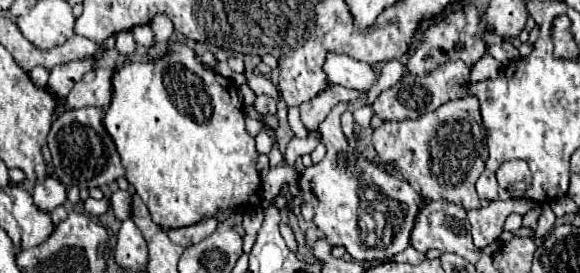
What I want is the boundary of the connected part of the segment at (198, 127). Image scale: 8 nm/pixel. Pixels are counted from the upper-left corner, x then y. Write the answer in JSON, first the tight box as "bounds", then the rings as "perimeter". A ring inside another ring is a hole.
{"bounds":[103,42,261,230],"perimeter":[[[173,42],[167,46],[167,54],[163,58],[157,58],[157,60],[149,60],[149,62],[121,62],[113,76],[111,76],[111,102],[105,110],[105,116],[103,116],[103,126],[107,128],[109,136],[115,140],[115,148],[121,156],[121,164],[125,168],[125,178],[127,182],[135,188],[135,192],[139,194],[139,198],[147,204],[149,212],[151,212],[151,218],[155,220],[155,224],[159,224],[161,228],[169,230],[169,228],[181,228],[181,226],[189,226],[189,224],[195,224],[203,218],[209,218],[213,216],[217,210],[221,208],[233,208],[233,206],[241,206],[241,204],[251,204],[251,206],[257,206],[259,204],[259,184],[261,184],[261,178],[257,174],[257,150],[255,150],[255,138],[247,134],[245,130],[245,116],[243,116],[243,104],[237,96],[237,88],[233,86],[231,80],[215,74],[213,70],[205,68],[203,62],[195,56],[195,52],[183,44],[183,42]]]}

